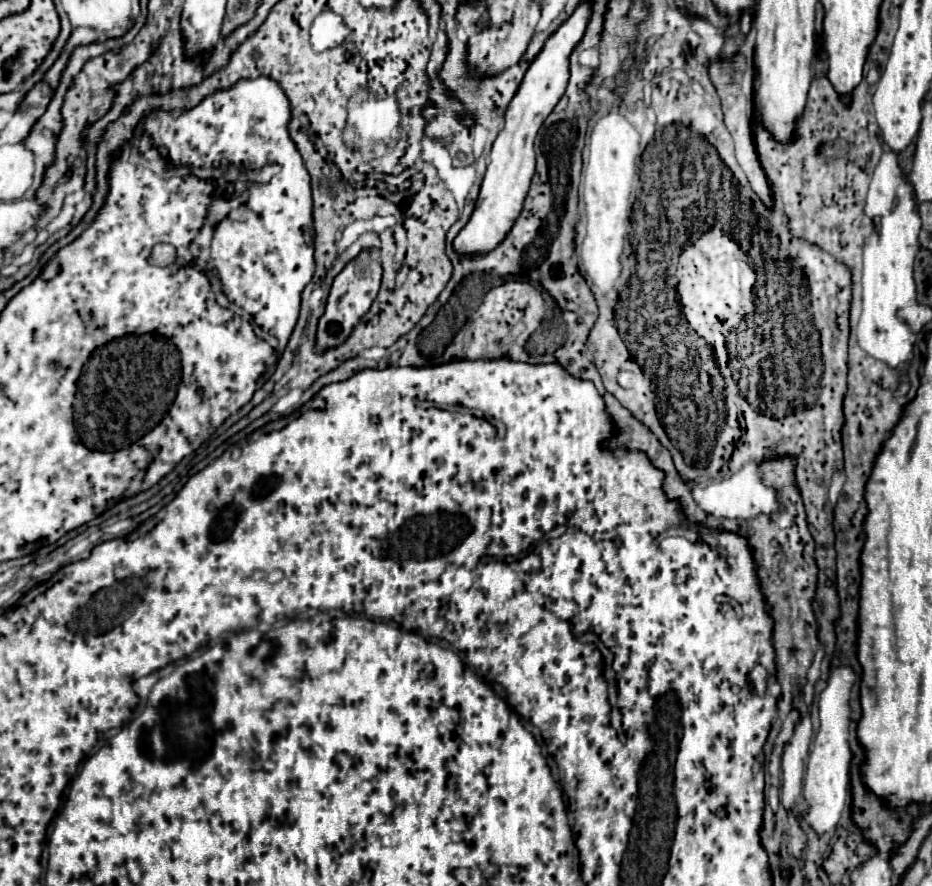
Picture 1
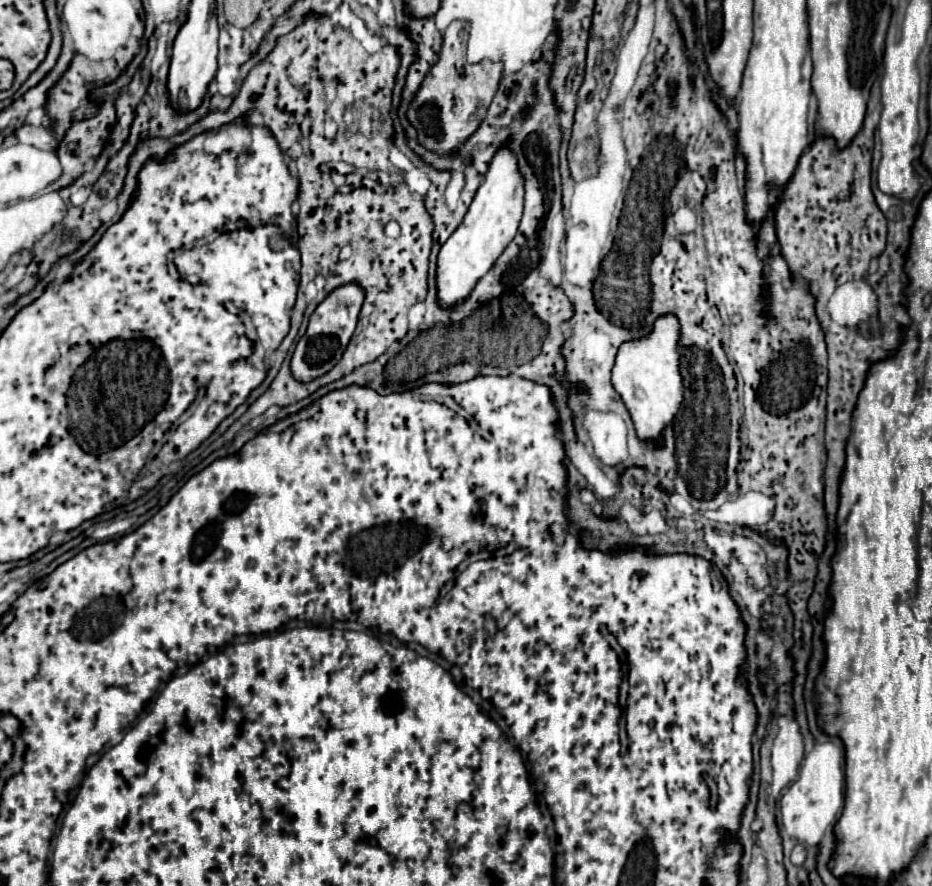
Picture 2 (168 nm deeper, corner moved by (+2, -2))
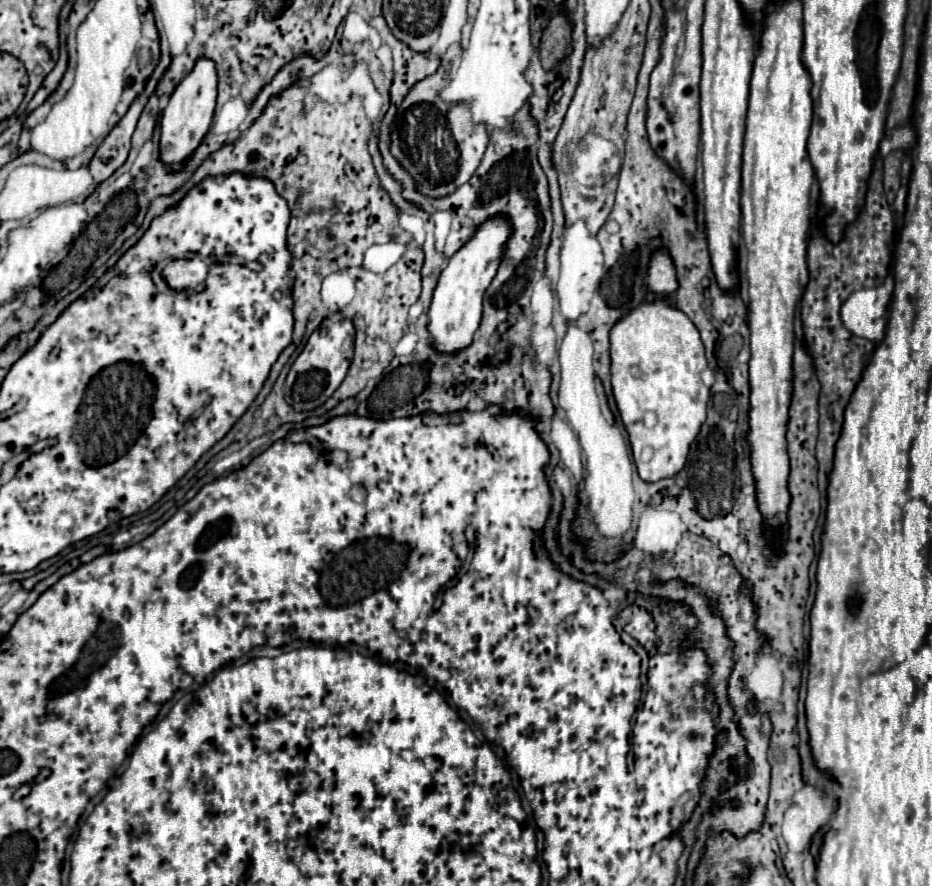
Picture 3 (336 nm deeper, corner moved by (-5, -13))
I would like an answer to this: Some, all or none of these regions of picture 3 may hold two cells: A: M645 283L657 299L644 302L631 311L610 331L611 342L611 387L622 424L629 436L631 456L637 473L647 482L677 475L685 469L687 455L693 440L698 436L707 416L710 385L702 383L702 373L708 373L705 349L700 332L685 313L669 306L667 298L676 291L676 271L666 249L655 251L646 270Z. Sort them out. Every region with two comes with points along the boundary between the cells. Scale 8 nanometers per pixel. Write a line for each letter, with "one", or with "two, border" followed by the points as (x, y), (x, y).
A: one

